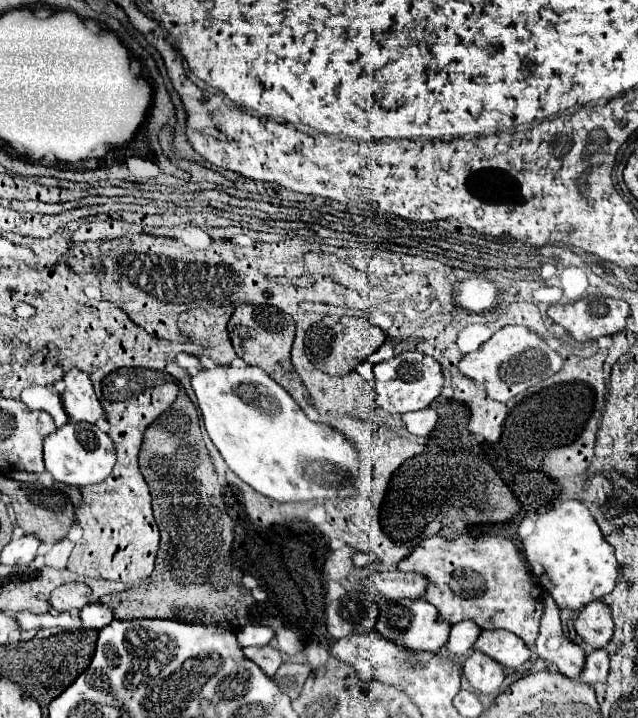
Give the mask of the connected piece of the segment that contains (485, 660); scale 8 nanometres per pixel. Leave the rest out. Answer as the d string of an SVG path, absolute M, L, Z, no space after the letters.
M471 652L463 664L463 674L467 676L469 684L473 686L475 692L479 694L491 694L503 684L503 668L493 662L493 658L481 654L481 652Z

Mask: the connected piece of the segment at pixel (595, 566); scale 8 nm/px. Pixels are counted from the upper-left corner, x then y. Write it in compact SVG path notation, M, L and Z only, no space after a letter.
M567 500L541 514L533 534L523 538L523 550L535 578L553 596L561 610L567 608L579 612L587 602L599 600L615 588L615 550L603 538L595 518L583 502Z

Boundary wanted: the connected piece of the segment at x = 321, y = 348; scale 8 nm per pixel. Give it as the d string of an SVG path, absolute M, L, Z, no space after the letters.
M325 316L317 324L313 324L305 336L305 348L309 360L323 372L341 376L351 370L363 360L369 360L371 354L383 344L385 334L381 328L371 324L359 316Z

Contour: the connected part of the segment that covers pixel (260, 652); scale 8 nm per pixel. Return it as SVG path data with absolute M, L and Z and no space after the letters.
M259 646L259 648L243 648L245 656L249 660L253 660L267 676L275 676L277 668L281 666L283 658L279 654L279 650L271 648L271 646Z

